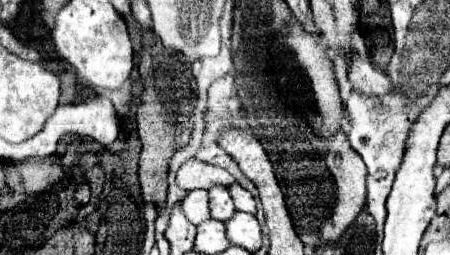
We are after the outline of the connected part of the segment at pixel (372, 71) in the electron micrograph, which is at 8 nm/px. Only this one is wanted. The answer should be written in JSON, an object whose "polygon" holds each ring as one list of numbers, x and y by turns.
{"polygon":[[352,53,352,65,348,69,348,79,354,89,366,93,366,95,384,95,392,91,390,77,380,71,372,61,360,59,358,53]]}

